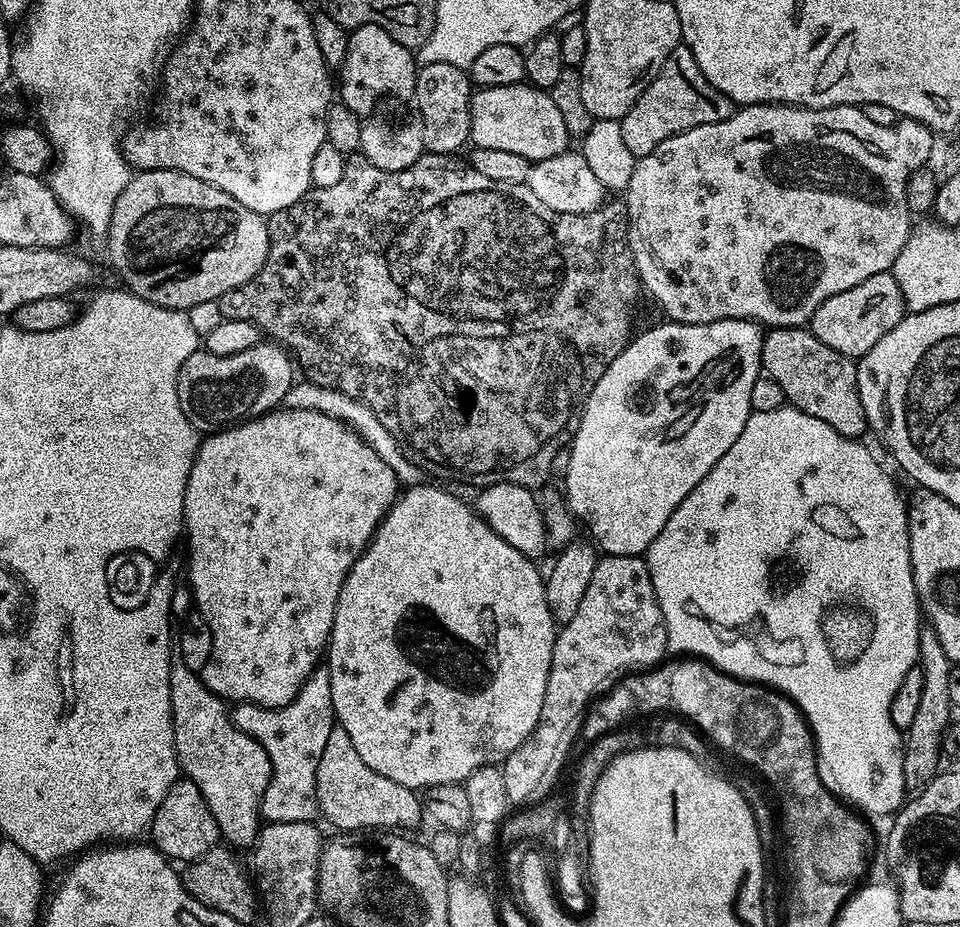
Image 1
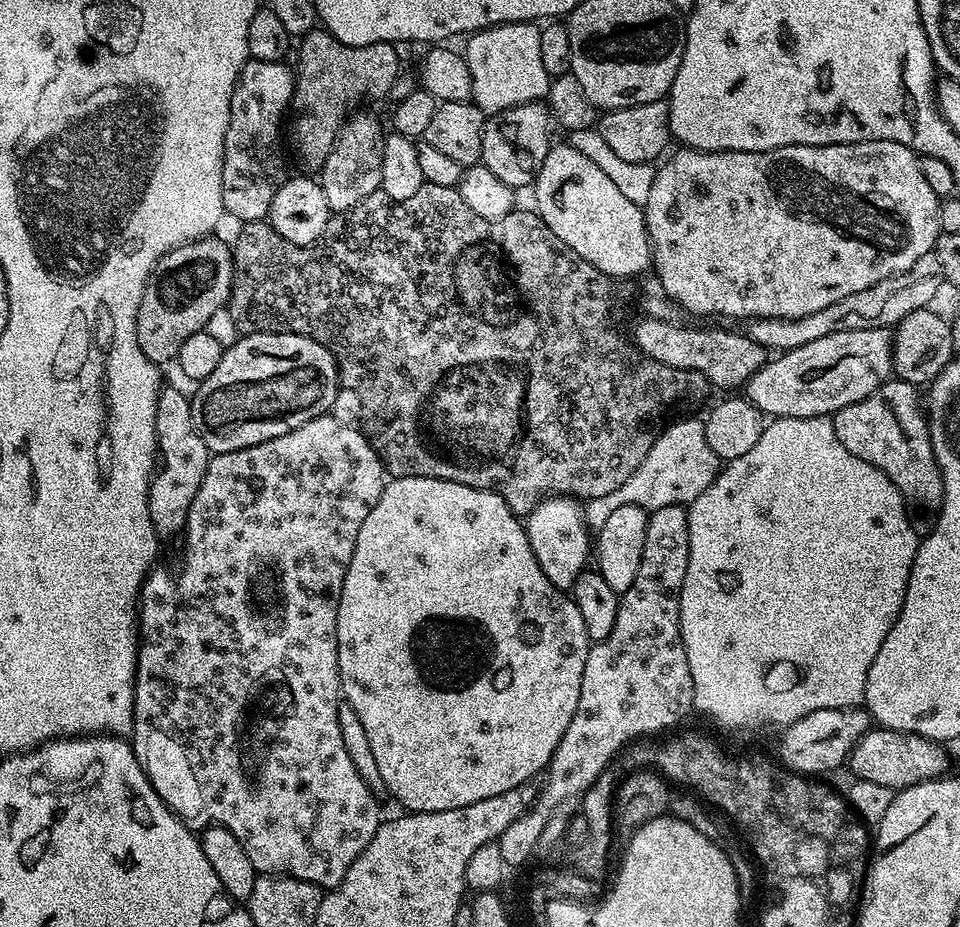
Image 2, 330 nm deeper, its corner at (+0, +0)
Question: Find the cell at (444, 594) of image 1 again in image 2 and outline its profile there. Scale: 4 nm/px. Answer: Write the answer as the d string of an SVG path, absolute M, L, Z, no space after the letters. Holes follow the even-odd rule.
M397 476L397 477L395 477L395 478L392 478L392 479L389 479L389 480L388 480L388 481L387 481L387 483L385 483L385 485L384 485L384 489L383 489L383 490L382 490L382 498L378 498L378 506L374 506L374 510L370 510L370 515L369 515L369 516L368 516L368 517L367 517L367 518L366 518L366 522L362 522L362 530L358 530L358 542L357 542L357 543L356 543L356 545L355 545L355 546L354 546L354 558L350 558L350 566L349 566L349 567L348 567L348 569L347 569L347 570L346 570L346 578L345 578L345 579L344 579L344 585L343 585L343 586L342 586L342 598L341 598L341 599L340 599L340 601L339 601L339 602L338 602L338 666L339 666L339 667L340 667L340 690L341 690L341 693L342 693L342 696L343 696L343 699L344 699L344 700L345 700L345 701L346 701L346 702L347 702L347 704L349 704L349 706L351 706L351 708L352 708L352 709L353 709L353 710L354 710L354 712L355 712L355 713L356 713L356 714L358 714L358 718L359 718L359 719L361 719L361 721L362 721L362 726L363 726L363 727L365 727L365 729L366 729L366 736L367 736L367 737L368 737L368 738L370 738L370 750L374 750L374 758L375 758L375 759L376 759L376 761L378 761L378 771L379 771L379 772L381 772L381 774L382 774L382 782L386 782L386 786L387 786L387 787L388 787L388 792L389 792L389 793L390 793L390 796L393 796L393 798L394 798L394 799L396 799L396 800L397 800L397 802L398 802L398 803L400 803L400 804L405 804L405 806L406 806L406 807L405 807L405 809L407 809L407 811L408 811L408 812L441 812L441 811L442 811L442 810L454 810L454 809L455 809L455 808L465 808L465 807L466 807L466 806L470 806L470 805L471 805L471 804L474 804L474 803L476 803L476 802L482 802L482 800L483 800L483 799L484 799L484 798L494 798L494 794L503 794L503 793L505 793L505 791L506 791L506 790L514 790L514 786L522 786L522 782L526 782L526 781L527 781L527 780L536 780L536 779L537 779L537 777L539 777L539 775L538 775L538 774L539 774L539 772L540 772L540 775L541 775L541 773L543 773L543 772L544 772L544 771L545 771L545 769L547 769L547 766L548 766L548 763L549 763L549 762L550 762L550 761L552 761L552 755L553 755L553 754L554 754L554 750L558 750L558 742L562 742L562 734L566 734L566 726L570 726L570 720L571 720L571 719L572 719L572 718L574 718L574 710L578 710L578 696L579 696L579 695L580 695L580 694L582 694L582 670L586 670L586 654L587 654L587 653L588 653L588 650L589 650L589 647L590 647L590 641L589 641L589 638L588 638L588 635L587 635L587 634L586 634L586 622L582 622L582 614L581 614L581 613L580 613L580 611L579 611L579 610L578 610L578 606L577 606L577 605L576 605L576 604L575 604L575 603L574 603L574 601L572 601L572 598L571 598L571 595L568 595L568 594L565 594L565 593L564 593L564 592L563 592L563 591L561 591L561 589L558 589L558 588L555 588L555 586L553 586L553 584L552 584L552 583L551 583L551 582L550 582L550 578L546 578L546 574L542 574L542 566L538 566L538 558L534 558L534 550L533 550L533 549L532 549L532 547L531 547L531 546L530 546L530 542L529 542L529 541L528 541L528 533L527 533L527 531L526 531L526 528L525 528L525 525L524 525L524 524L523 524L523 523L522 523L522 520L521 520L521 517L519 517L519 516L517 516L517 515L516 515L516 513L514 513L514 512L512 512L512 511L511 511L511 510L510 510L510 506L509 506L509 505L508 505L508 503L507 503L507 501L505 501L505 500L504 500L504 499L502 499L502 497L500 497L500 495L499 495L499 494L497 494L497 493L496 493L496 492L487 492L487 491L486 491L486 490L478 490L478 489L477 489L477 488L471 488L471 487L470 487L470 486L466 486L466 485L465 485L465 484L459 484L459 483L458 483L458 482L450 482L450 481L449 481L449 480L439 480L439 479L438 479L438 478L430 478L430 477L429 477L429 476Z

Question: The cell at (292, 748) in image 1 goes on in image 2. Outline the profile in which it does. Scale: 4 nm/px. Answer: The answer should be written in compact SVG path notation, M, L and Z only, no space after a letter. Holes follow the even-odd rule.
M325 414L298 426L298 430L290 430L290 434L282 434L278 438L270 438L258 446L243 448L237 452L217 452L209 459L206 478L202 478L202 486L198 494L194 494L194 502L188 511L188 521L182 533L184 549L180 552L180 569L176 573L167 572L161 566L153 567L144 581L144 587L138 601L138 657L136 660L136 711L134 713L134 732L140 735L138 752L142 757L144 772L148 781L154 786L158 798L169 810L175 812L177 818L184 821L184 825L193 830L203 830L209 826L216 825L221 828L228 828L242 842L246 854L250 854L250 862L256 867L257 873L265 876L293 876L295 880L305 880L316 884L322 890L331 890L340 885L346 878L350 866L360 857L362 852L370 846L374 834L380 829L382 815L380 816L381 801L362 782L358 770L354 768L354 762L350 760L350 754L346 754L346 742L342 742L342 726L340 725L340 706L342 693L340 690L340 667L338 666L338 602L342 598L342 586L346 578L346 570L350 566L350 558L354 558L354 546L358 542L358 530L362 530L362 522L370 515L370 510L378 506L378 498L382 498L382 490L386 483L386 469L381 453L376 452L368 445L368 440L356 428L335 420L335 415ZM256 560L264 564L273 564L276 572L280 575L280 621L276 628L271 628L264 620L256 620L256 608L252 605L252 579L256 576Z

